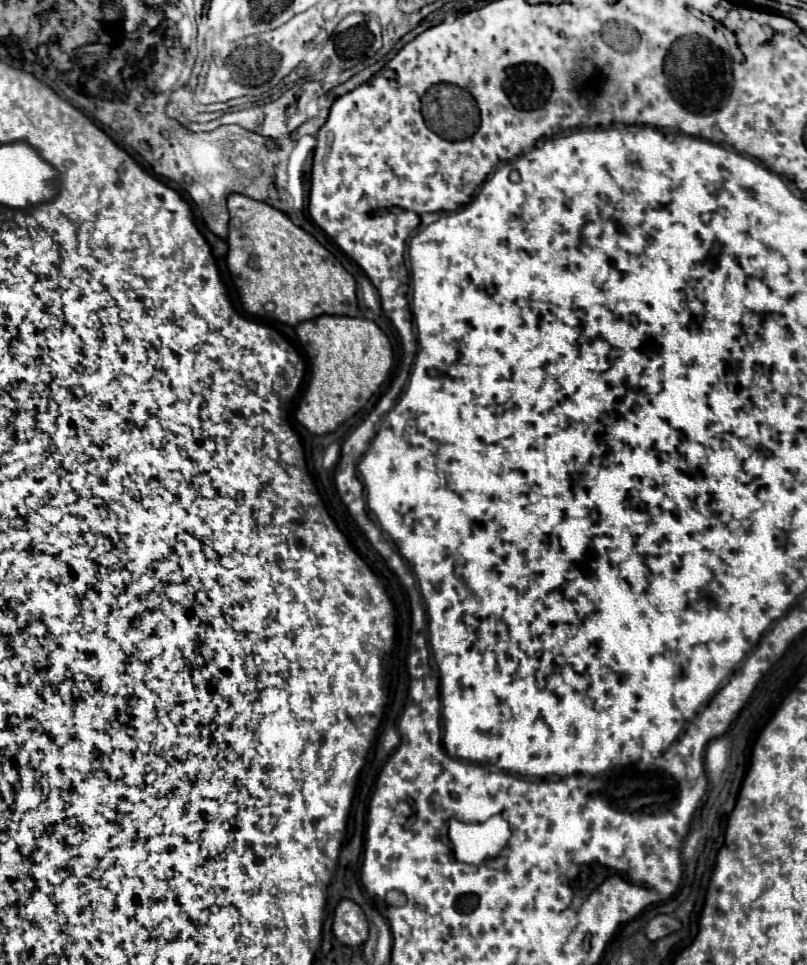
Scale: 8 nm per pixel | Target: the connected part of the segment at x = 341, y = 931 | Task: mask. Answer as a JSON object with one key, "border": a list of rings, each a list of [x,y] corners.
{"border":[[[340,900],[334,910],[332,930],[342,944],[360,946],[368,938],[368,920],[356,902]]]}

